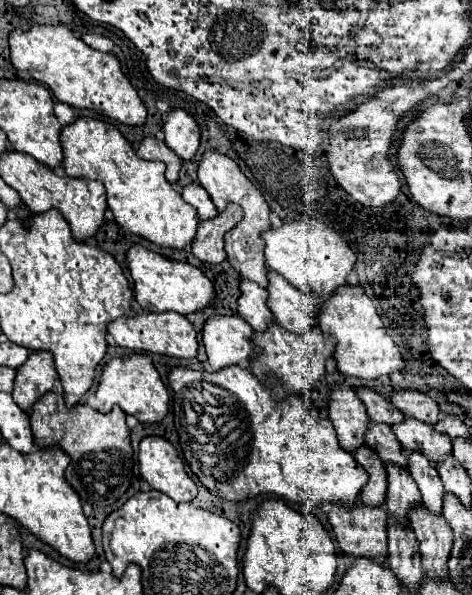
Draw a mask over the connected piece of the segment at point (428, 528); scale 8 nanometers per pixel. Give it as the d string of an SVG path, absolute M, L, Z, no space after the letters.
M425 504L409 510L409 524L419 540L419 554L423 558L423 570L431 578L445 578L447 558L453 546L453 534L443 514L429 514Z

